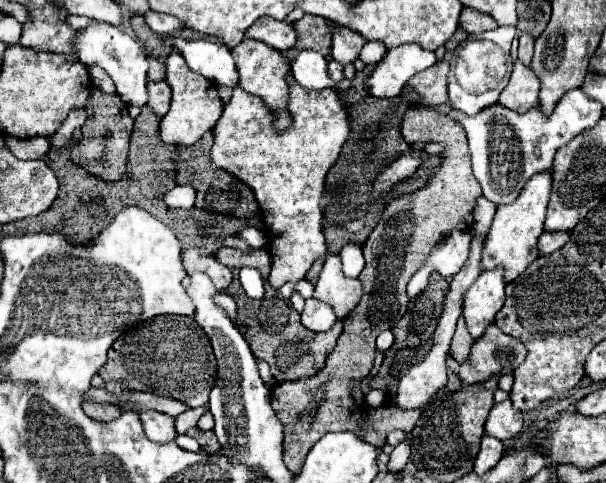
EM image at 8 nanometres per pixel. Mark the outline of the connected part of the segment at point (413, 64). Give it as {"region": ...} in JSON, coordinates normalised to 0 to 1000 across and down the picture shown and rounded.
{"region":[[[668,91],[645,99],[616,141],[616,149],[602,166],[602,186],[619,203],[662,203],[675,215],[688,215],[691,199],[678,186],[662,190],[668,170],[695,145],[705,145],[721,128],[718,112],[698,104],[691,91]]]}

